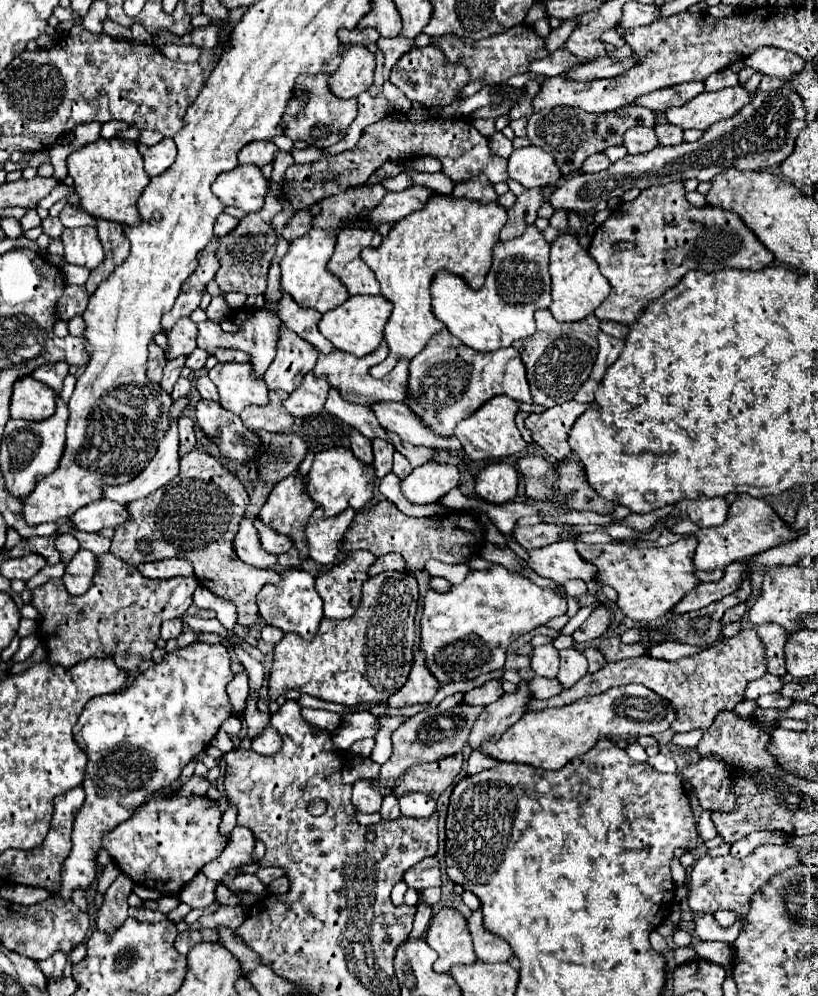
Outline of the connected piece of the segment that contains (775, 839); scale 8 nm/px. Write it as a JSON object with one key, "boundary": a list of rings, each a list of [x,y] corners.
{"boundary":[[[755,831],[755,833],[745,835],[737,843],[733,843],[731,845],[731,853],[737,855],[737,857],[745,857],[755,847],[759,847],[763,843],[787,843],[787,837],[781,831]]]}

